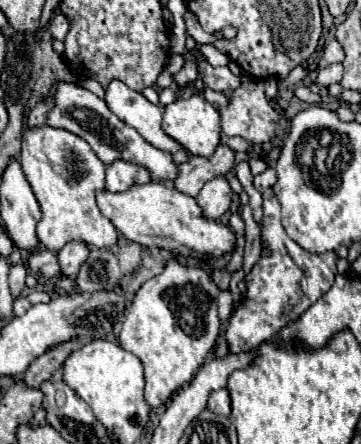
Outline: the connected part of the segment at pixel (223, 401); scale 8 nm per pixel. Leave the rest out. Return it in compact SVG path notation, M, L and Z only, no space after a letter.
M218 389L208 399L208 409L214 413L220 413L224 417L230 415L230 393L228 389Z

